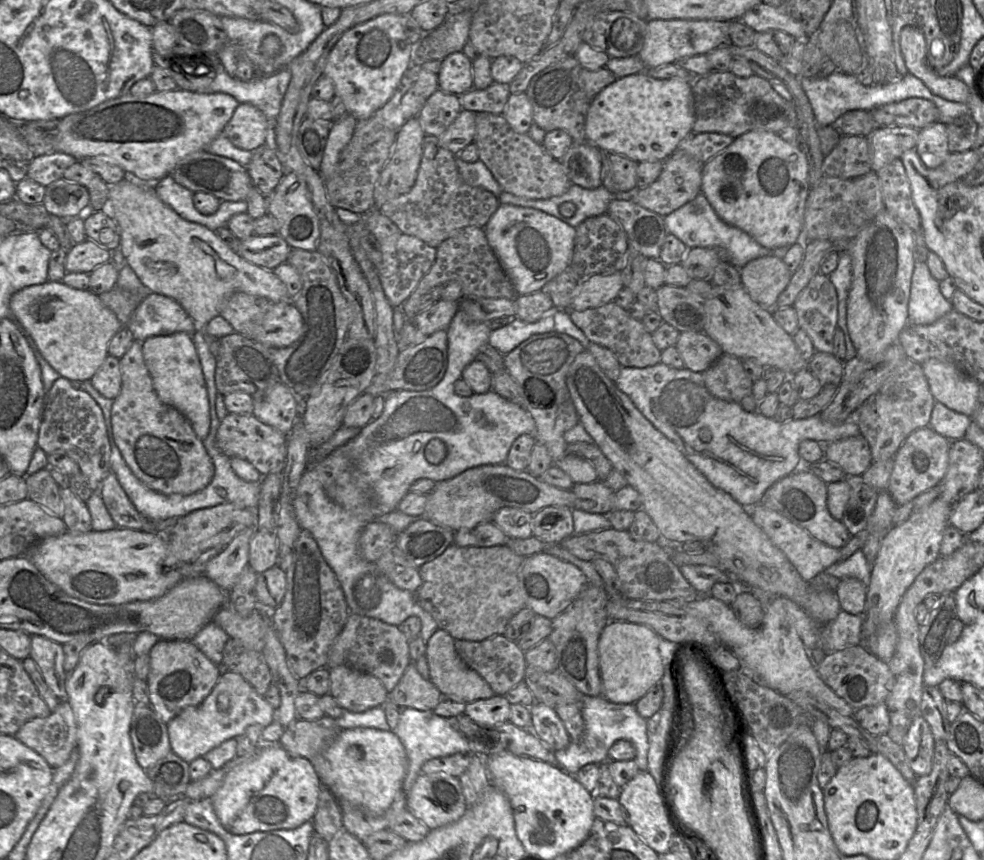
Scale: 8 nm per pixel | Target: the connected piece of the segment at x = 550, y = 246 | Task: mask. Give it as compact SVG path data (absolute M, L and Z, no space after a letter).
M499 204L484 230L490 247L509 277L516 294L520 296L542 290L571 264L576 229L540 210Z

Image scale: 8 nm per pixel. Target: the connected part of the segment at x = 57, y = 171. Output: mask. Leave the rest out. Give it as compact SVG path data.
M61 152L36 156L28 167L27 177L46 187L63 178L64 171L75 161L73 156Z

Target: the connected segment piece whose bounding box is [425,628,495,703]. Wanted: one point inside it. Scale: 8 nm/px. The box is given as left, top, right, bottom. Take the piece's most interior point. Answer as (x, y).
(449, 673)

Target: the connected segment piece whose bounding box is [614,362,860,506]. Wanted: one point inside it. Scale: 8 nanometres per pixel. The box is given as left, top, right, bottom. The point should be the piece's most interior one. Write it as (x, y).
(742, 453)

